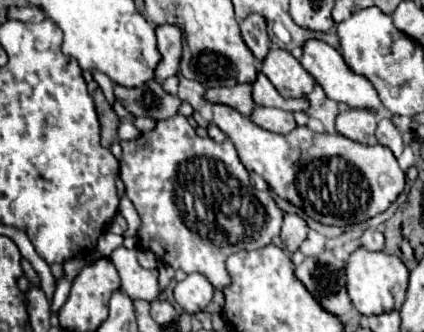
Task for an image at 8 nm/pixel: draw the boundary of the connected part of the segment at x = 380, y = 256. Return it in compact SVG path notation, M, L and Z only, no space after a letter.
M356 249L348 263L346 263L346 281L348 281L348 295L354 307L362 315L380 315L388 311L398 311L406 299L408 289L408 269L406 265L388 253L372 253L366 249Z

